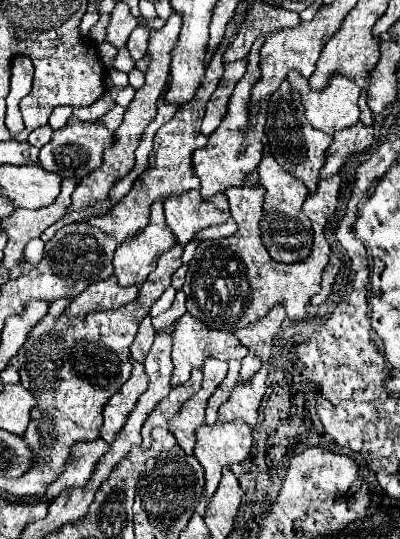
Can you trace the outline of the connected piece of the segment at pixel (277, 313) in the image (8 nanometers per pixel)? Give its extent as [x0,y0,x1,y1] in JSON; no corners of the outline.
[237,302,285,378]

